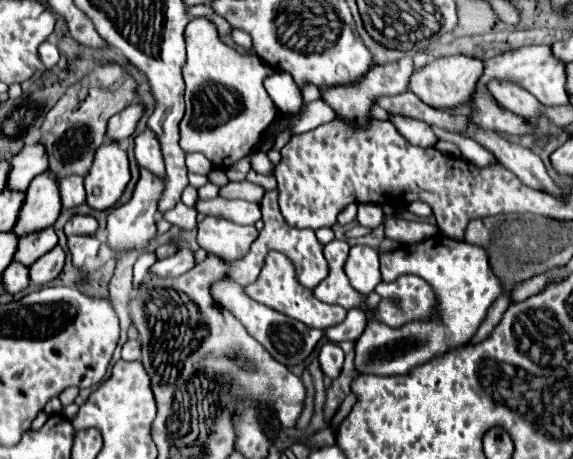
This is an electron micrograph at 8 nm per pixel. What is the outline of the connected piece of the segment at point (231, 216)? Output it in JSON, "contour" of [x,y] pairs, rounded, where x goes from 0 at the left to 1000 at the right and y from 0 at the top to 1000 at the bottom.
{"contour":[[[386,427],[372,436],[344,436],[344,462],[361,471],[382,471],[424,492],[445,488],[455,475],[452,444],[431,440],[431,436],[396,436]]]}

